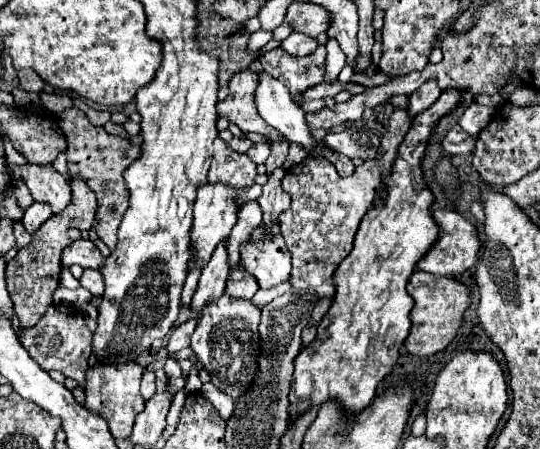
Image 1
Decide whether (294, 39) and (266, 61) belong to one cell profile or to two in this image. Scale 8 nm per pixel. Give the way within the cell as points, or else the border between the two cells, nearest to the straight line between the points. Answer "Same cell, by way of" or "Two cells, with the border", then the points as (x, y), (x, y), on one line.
Two cells, with the border (281, 46), (287, 53), (299, 57), (311, 55), (311, 53), (314, 53), (315, 49), (317, 49), (317, 47), (319, 46)

